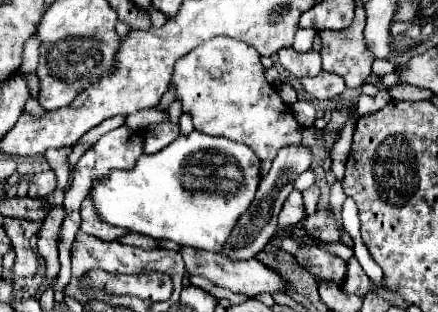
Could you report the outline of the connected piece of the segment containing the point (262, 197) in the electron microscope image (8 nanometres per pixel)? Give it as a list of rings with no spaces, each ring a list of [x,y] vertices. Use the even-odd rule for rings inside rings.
[[[290,146],[290,148],[284,148],[284,150],[278,152],[278,156],[272,162],[270,172],[260,180],[260,186],[256,190],[256,196],[254,196],[250,208],[240,216],[238,224],[234,226],[234,232],[230,232],[228,240],[222,246],[222,254],[226,258],[236,260],[236,262],[238,260],[246,260],[250,256],[256,256],[268,244],[268,240],[276,234],[276,218],[278,218],[278,212],[280,212],[286,196],[294,190],[292,188],[292,182],[304,170],[310,168],[310,162],[312,162],[312,154],[304,146]]]

